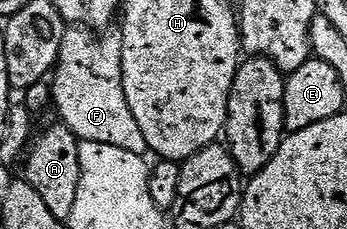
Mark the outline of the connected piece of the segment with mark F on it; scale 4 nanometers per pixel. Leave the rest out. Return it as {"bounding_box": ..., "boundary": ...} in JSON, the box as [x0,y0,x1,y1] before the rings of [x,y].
{"bounding_box":[50,28,148,153],"boundary":[[[86,28],[64,29],[59,61],[50,82],[58,121],[76,134],[80,143],[92,142],[95,148],[113,144],[113,148],[125,148],[125,152],[148,153],[145,135],[137,128],[137,120],[129,112],[129,100],[125,100],[123,35],[118,29],[103,33]]]}

